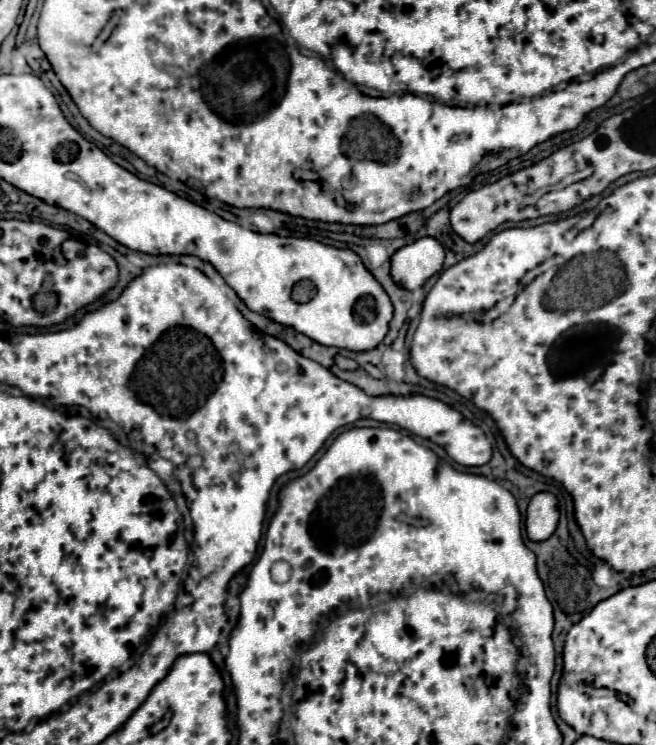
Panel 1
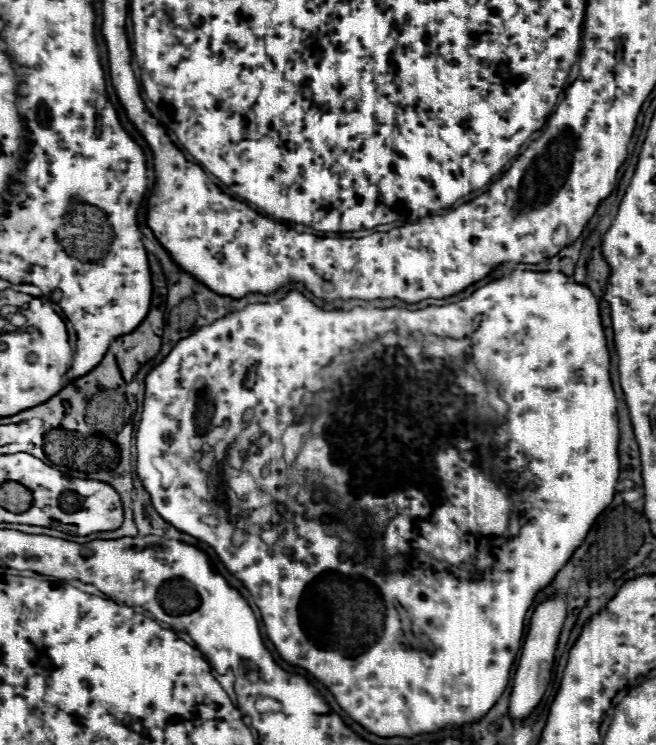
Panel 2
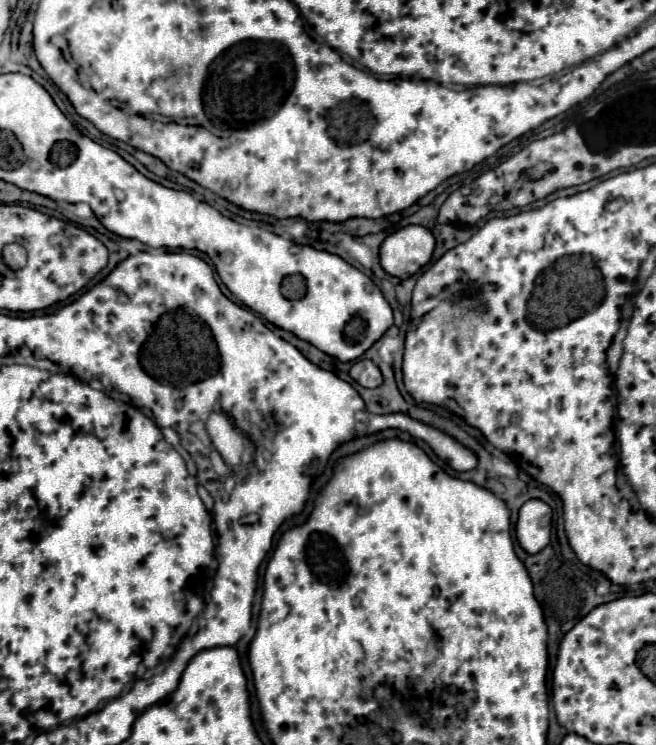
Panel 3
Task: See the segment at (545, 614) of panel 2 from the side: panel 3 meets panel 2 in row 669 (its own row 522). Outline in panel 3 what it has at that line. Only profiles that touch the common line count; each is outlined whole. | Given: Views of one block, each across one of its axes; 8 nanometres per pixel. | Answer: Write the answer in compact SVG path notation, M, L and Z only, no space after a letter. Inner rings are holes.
M528 500L518 514L516 538L528 554L540 552L550 542L552 510L542 500Z

